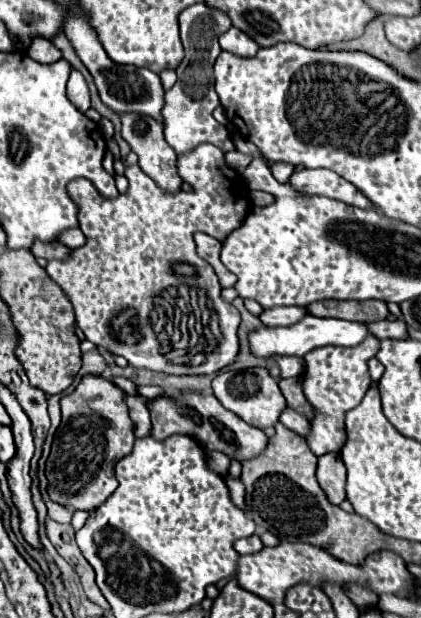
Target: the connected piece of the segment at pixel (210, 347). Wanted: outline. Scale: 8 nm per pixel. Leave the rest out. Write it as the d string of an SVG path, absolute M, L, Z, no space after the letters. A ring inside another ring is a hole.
M199 144L193 152L181 156L177 166L181 178L193 186L193 192L167 194L153 184L153 180L137 164L127 166L125 176L129 180L129 190L119 194L115 200L101 198L87 178L71 180L67 184L67 192L79 206L79 226L87 242L85 246L75 248L67 260L51 260L45 270L73 304L77 326L95 346L105 346L111 354L127 358L135 368L177 376L215 374L233 364L239 356L241 316L233 304L221 300L219 280L213 268L197 256L193 235L203 232L221 241L229 236L229 232L239 228L249 210L247 184L233 168L227 168L223 150L213 144ZM173 262L191 264L195 274L175 276L171 270Z

